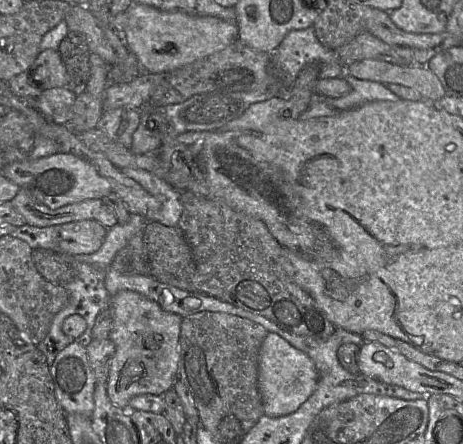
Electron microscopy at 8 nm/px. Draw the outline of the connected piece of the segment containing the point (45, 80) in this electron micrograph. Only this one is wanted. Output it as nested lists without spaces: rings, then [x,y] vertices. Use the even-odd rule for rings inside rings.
[[[58,50],[40,51],[30,68],[30,76],[42,91],[70,87],[70,77]]]

